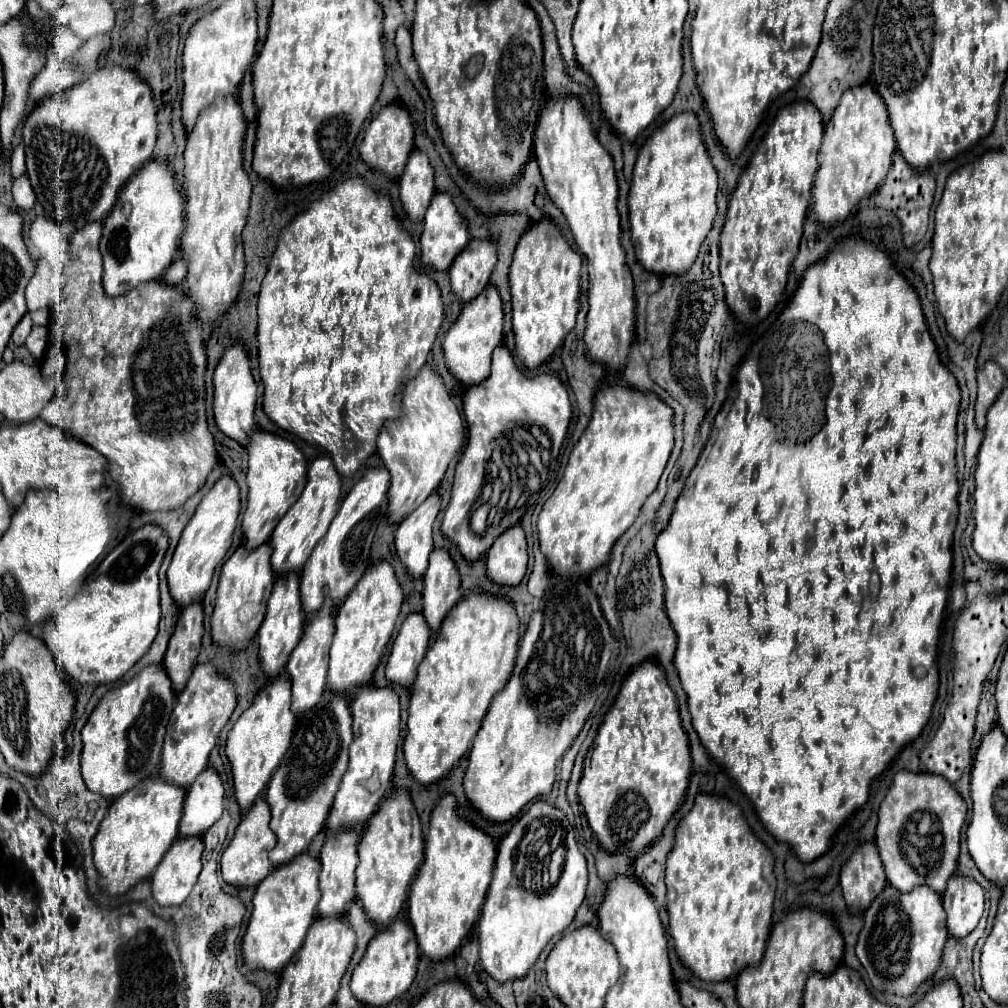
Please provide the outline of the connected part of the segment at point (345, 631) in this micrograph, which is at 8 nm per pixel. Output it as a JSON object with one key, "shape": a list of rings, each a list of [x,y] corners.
{"shape":[[[375,563],[367,569],[367,575],[357,583],[355,591],[337,607],[335,615],[335,637],[331,645],[331,661],[327,687],[339,693],[351,693],[371,681],[379,659],[389,643],[399,611],[403,605],[403,591],[389,563]]]}

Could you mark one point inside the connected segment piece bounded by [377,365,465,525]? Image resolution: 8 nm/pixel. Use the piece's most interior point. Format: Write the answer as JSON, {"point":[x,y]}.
{"point":[416,450]}

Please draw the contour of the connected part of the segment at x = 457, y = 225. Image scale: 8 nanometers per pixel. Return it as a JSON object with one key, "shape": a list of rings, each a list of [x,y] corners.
{"shape":[[[435,193],[431,199],[431,205],[423,219],[423,235],[421,235],[421,255],[419,263],[423,267],[433,267],[437,271],[447,271],[453,263],[453,259],[463,251],[463,247],[469,243],[469,229],[467,221],[457,213],[457,207],[453,205],[451,197],[447,193]]]}

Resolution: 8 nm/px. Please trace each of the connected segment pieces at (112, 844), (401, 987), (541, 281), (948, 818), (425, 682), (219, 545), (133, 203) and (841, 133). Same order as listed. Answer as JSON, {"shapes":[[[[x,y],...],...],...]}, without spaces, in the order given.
{"shapes":[[[[155,775],[115,799],[93,837],[93,863],[99,873],[99,887],[107,895],[123,895],[139,881],[153,875],[155,867],[179,837],[185,789]]],[[[397,919],[391,927],[379,931],[375,939],[371,939],[361,963],[355,967],[351,975],[351,993],[361,1003],[371,1007],[387,1007],[393,999],[401,997],[413,983],[419,961],[419,947],[413,931],[401,919]]],[[[541,219],[533,223],[515,249],[511,263],[511,301],[513,301],[513,333],[519,359],[535,369],[543,365],[575,327],[579,311],[579,271],[581,257],[567,245],[559,229]]],[[[905,769],[899,771],[879,807],[875,841],[891,887],[907,893],[917,885],[929,885],[941,895],[957,869],[961,827],[965,819],[965,799],[943,777]]],[[[473,593],[461,599],[453,609],[451,615],[443,621],[439,637],[435,639],[433,647],[429,647],[425,659],[419,665],[417,679],[411,687],[409,704],[409,735],[405,737],[405,761],[411,775],[421,785],[431,785],[447,775],[453,765],[471,749],[471,743],[481,727],[481,721],[489,709],[491,699],[505,687],[511,677],[517,647],[519,647],[519,617],[515,605],[505,599],[487,597],[481,593]]],[[[225,475],[201,499],[195,515],[183,529],[183,535],[175,547],[175,553],[167,569],[169,593],[181,609],[203,599],[205,591],[211,585],[215,567],[225,557],[227,549],[231,547],[231,537],[237,527],[237,517],[239,517],[239,487],[233,477]]],[[[149,161],[139,169],[119,193],[119,199],[103,221],[99,251],[103,257],[103,285],[107,295],[117,297],[129,293],[135,285],[159,275],[173,263],[179,251],[179,235],[183,231],[185,199],[175,185],[175,177],[165,163]]],[[[871,85],[847,89],[825,129],[819,149],[819,171],[813,185],[813,213],[827,229],[847,219],[863,197],[873,195],[887,179],[897,149],[883,99]]]]}

